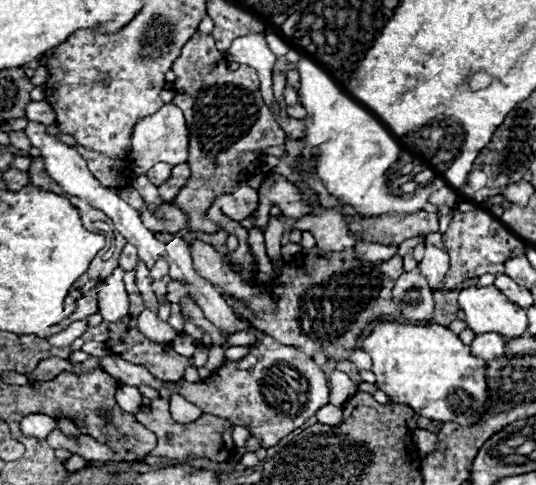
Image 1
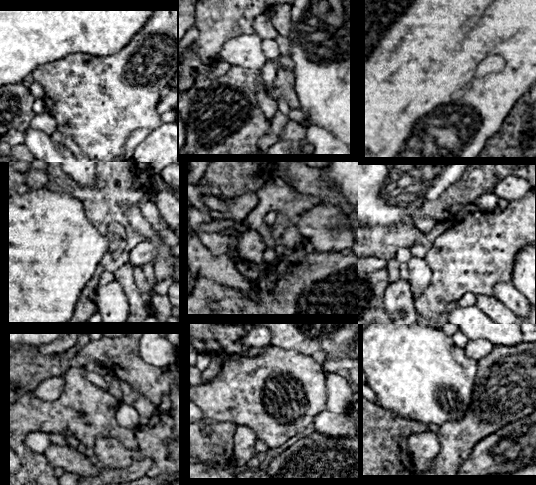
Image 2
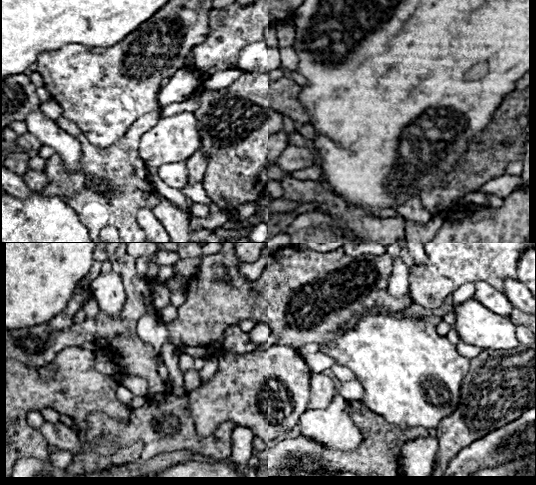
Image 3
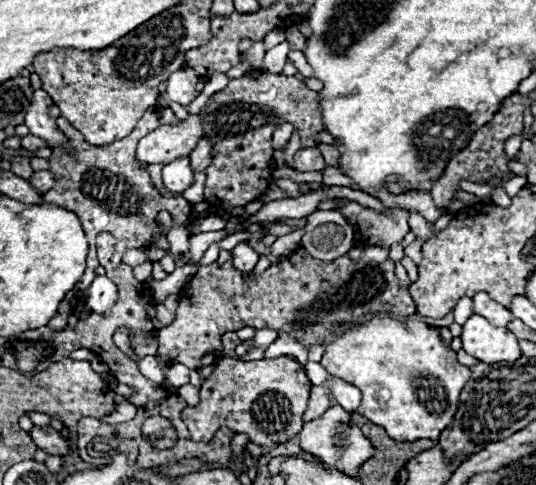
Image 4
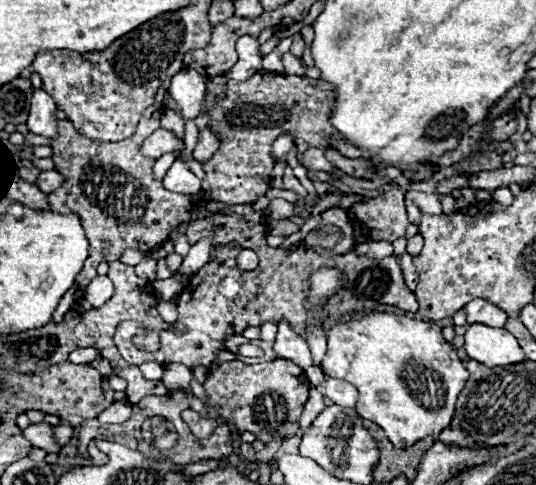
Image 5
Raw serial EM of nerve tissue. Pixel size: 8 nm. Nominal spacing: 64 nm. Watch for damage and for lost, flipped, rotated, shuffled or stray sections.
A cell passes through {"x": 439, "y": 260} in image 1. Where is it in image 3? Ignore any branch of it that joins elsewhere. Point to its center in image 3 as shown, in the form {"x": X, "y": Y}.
{"x": 416, "y": 250}

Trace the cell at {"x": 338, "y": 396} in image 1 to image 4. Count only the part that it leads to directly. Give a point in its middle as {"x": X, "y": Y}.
{"x": 320, "y": 399}

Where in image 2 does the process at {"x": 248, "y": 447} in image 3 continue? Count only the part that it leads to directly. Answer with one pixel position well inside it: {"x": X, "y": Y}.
{"x": 245, "y": 440}

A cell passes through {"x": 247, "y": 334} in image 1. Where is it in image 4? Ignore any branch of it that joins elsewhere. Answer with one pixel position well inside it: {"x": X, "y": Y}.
{"x": 263, "y": 338}

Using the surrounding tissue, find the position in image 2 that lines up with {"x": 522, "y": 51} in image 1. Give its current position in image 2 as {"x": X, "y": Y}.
{"x": 532, "y": 38}

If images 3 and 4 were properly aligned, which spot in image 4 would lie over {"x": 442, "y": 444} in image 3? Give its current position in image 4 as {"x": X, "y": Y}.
{"x": 444, "y": 454}

